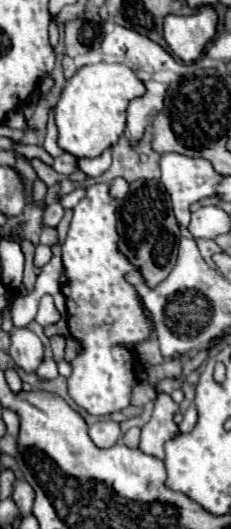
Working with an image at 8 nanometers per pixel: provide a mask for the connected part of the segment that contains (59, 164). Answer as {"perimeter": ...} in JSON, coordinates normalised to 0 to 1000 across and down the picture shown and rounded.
{"perimeter":[[[277,287],[268,295],[234,299],[234,321],[242,321],[242,325],[260,325],[260,329],[277,329],[277,333],[303,333],[312,325],[329,325],[329,321],[338,321],[338,302]]]}

